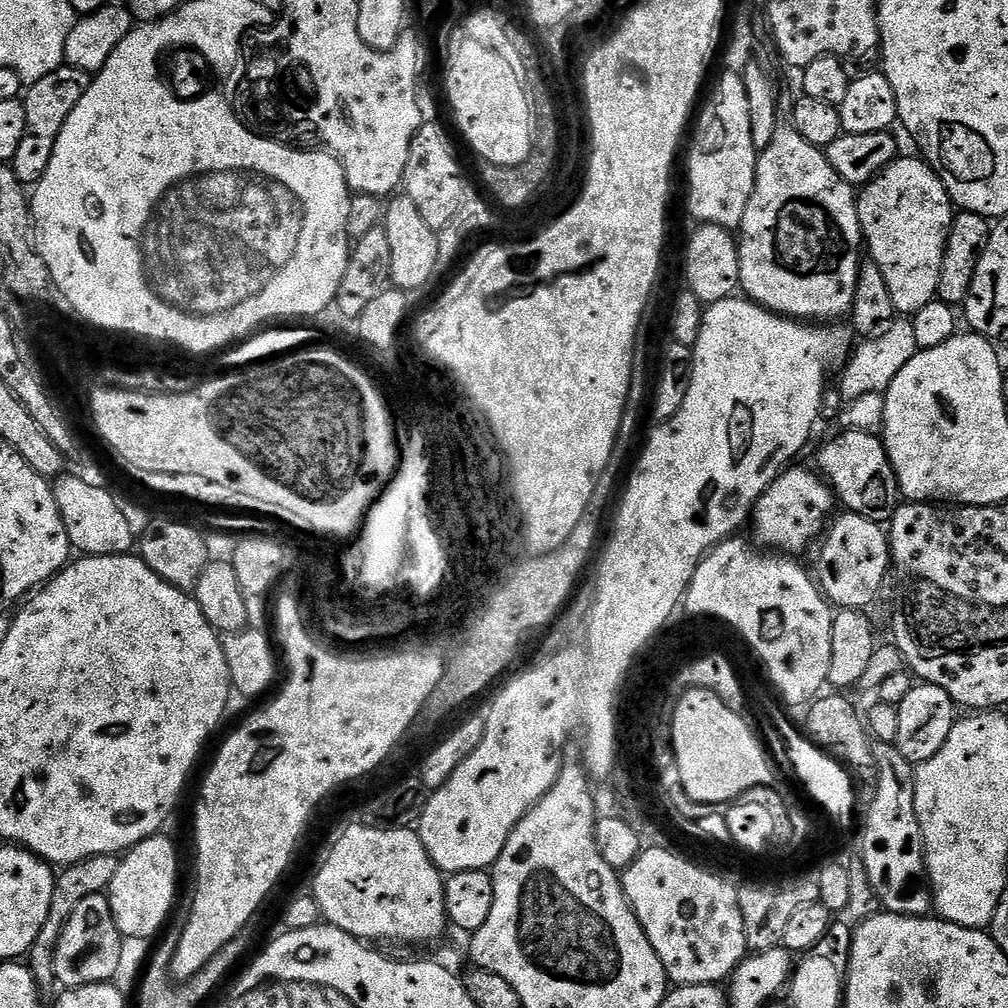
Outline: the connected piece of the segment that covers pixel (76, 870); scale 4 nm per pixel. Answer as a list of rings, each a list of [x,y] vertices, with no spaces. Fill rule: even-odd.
[[[116,854],[91,856],[82,862],[74,862],[59,869],[54,886],[54,898],[50,898],[50,914],[46,918],[42,930],[38,930],[38,938],[26,957],[28,969],[34,974],[34,978],[41,989],[48,990],[51,984],[57,983],[56,947],[70,914],[74,914],[74,910],[78,910],[78,902],[82,902],[85,898],[107,893],[114,874],[118,874],[120,861],[121,857]]]

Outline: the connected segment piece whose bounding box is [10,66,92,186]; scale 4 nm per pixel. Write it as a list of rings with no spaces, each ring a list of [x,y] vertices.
[[[67,66],[54,70],[54,74],[46,74],[46,78],[38,78],[38,82],[27,85],[22,96],[26,110],[26,134],[22,134],[22,143],[18,145],[18,154],[10,162],[14,174],[26,186],[34,186],[46,174],[46,166],[50,166],[50,158],[54,155],[54,142],[58,142],[58,134],[62,134],[62,126],[66,126],[66,118],[74,106],[78,106],[82,94],[90,90],[92,76],[86,70]]]

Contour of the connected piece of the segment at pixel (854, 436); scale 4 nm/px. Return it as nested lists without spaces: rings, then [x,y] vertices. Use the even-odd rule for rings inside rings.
[[[852,429],[839,433],[840,436],[830,441],[818,454],[819,473],[831,486],[841,505],[847,511],[858,513],[870,521],[879,524],[891,521],[893,514],[900,504],[899,488],[896,475],[893,472],[892,463],[889,462],[888,452],[884,448],[883,441],[875,434]]]

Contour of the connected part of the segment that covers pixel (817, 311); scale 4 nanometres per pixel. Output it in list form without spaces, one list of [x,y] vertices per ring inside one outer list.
[[[777,123],[774,138],[770,138],[770,146],[766,146],[766,150],[759,153],[756,162],[754,194],[750,194],[750,202],[746,202],[746,214],[742,214],[742,222],[738,229],[738,247],[740,249],[739,291],[755,304],[761,304],[763,308],[769,308],[771,312],[777,312],[780,316],[801,322],[836,322],[847,317],[852,311],[854,290],[858,286],[858,270],[862,259],[862,233],[858,210],[856,209],[857,199],[858,196],[853,185],[843,180],[834,170],[834,166],[830,166],[825,149],[806,142],[806,138],[802,138],[802,134],[798,134],[798,130],[792,123]]]

